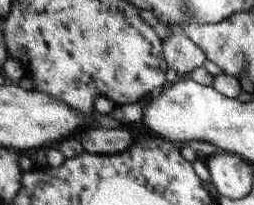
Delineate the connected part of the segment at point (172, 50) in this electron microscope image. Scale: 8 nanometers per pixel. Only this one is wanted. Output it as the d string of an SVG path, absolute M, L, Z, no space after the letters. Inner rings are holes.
M174 33L171 37L161 38L163 57L168 67L173 67L180 77L191 74L193 69L204 65L207 57L199 45L195 45L183 33Z

